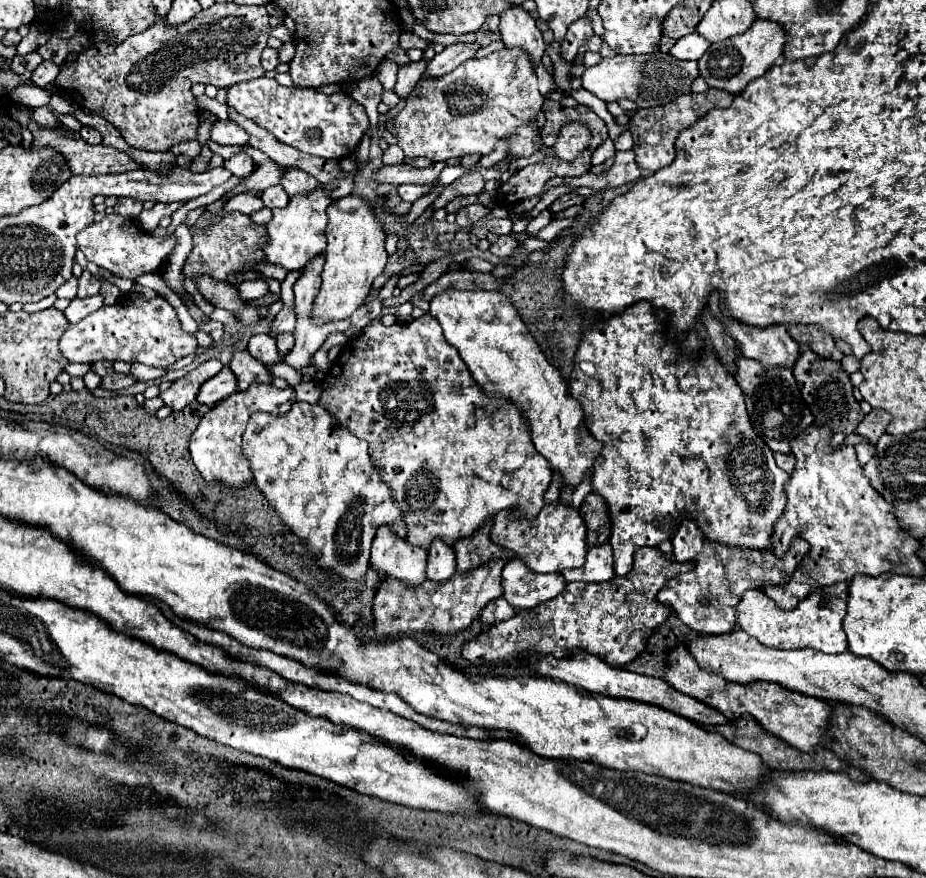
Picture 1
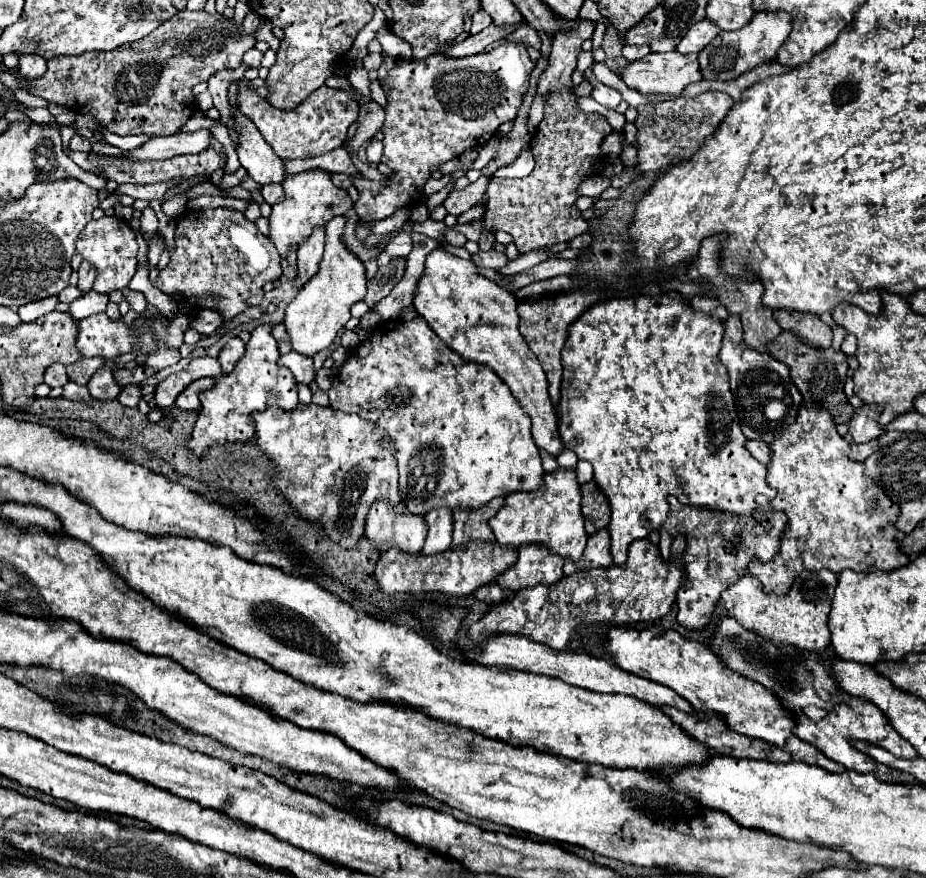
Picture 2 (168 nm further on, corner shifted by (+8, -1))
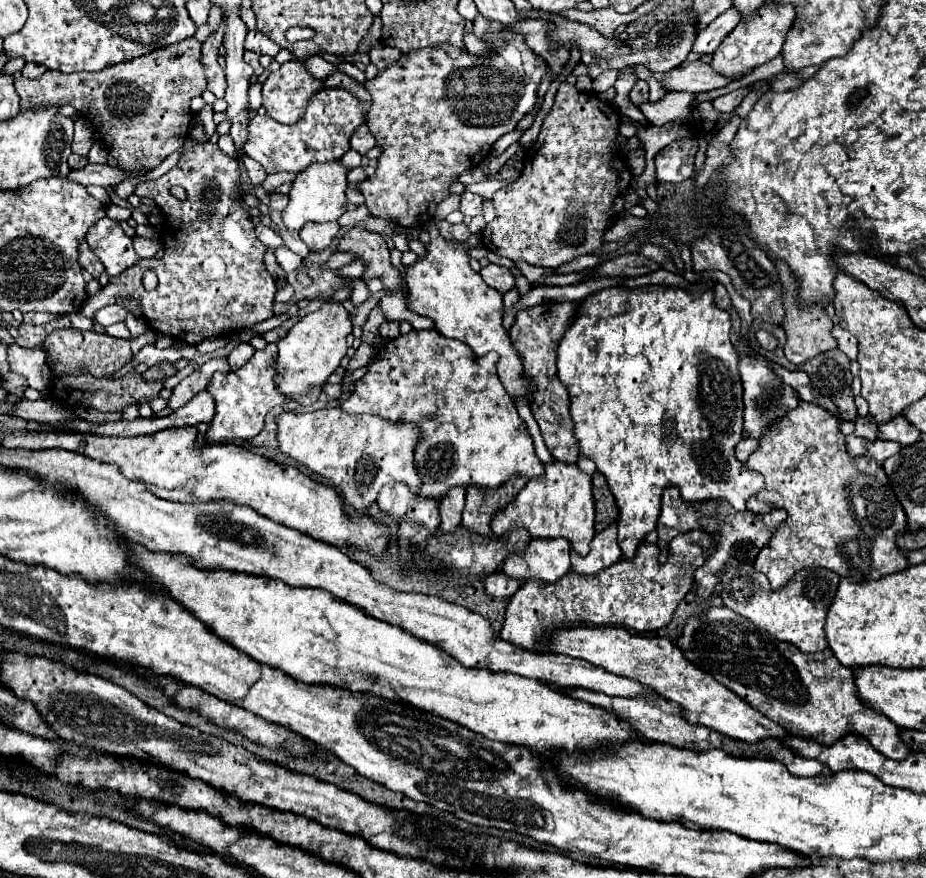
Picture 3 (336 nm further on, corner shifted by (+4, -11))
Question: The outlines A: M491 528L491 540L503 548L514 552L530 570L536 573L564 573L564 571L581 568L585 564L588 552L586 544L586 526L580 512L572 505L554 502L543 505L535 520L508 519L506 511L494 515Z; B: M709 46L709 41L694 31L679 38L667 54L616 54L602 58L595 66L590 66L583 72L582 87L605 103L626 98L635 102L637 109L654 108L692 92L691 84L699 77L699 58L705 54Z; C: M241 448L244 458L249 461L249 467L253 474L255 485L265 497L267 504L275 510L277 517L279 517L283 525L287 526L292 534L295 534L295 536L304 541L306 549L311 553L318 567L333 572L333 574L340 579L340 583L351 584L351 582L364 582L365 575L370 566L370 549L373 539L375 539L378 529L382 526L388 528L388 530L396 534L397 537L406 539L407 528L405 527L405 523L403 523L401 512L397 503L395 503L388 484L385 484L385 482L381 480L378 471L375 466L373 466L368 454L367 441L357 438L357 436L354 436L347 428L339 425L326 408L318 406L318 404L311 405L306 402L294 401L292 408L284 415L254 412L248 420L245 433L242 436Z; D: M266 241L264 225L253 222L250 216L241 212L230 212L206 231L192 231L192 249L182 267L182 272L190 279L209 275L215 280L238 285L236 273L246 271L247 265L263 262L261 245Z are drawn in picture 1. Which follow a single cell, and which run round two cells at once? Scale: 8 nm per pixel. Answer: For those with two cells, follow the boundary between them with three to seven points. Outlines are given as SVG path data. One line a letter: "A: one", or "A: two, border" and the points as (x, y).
A: one
B: two, border (668, 53), (677, 59), (697, 61)
C: one
D: one

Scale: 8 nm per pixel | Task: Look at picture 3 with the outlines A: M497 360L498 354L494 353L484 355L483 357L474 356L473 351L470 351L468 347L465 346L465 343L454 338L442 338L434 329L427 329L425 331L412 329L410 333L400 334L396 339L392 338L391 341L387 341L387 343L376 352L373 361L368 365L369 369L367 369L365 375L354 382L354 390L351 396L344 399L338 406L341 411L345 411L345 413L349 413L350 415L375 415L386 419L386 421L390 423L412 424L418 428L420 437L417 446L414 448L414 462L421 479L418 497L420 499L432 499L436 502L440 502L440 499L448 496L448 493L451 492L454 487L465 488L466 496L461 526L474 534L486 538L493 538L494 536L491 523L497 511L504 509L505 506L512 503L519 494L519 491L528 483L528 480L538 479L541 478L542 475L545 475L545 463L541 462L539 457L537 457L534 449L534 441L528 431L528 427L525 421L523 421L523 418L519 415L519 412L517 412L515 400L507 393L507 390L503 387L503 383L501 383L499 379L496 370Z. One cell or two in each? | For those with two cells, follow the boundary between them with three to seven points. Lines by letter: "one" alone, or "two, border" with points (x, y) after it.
A: two, border (527, 480), (520, 476), (511, 478), (495, 489), (482, 489), (474, 485), (466, 490)

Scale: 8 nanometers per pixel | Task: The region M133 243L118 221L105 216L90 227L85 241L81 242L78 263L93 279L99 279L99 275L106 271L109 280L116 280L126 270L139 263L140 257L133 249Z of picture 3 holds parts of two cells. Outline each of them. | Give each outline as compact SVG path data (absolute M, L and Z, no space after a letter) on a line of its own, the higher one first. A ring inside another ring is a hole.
M107 216L90 227L85 241L89 250L103 263L109 280L116 280L139 263L132 238L126 235L118 221Z
M86 241L80 244L78 263L93 279L99 279L99 275L105 271L103 263L89 250Z

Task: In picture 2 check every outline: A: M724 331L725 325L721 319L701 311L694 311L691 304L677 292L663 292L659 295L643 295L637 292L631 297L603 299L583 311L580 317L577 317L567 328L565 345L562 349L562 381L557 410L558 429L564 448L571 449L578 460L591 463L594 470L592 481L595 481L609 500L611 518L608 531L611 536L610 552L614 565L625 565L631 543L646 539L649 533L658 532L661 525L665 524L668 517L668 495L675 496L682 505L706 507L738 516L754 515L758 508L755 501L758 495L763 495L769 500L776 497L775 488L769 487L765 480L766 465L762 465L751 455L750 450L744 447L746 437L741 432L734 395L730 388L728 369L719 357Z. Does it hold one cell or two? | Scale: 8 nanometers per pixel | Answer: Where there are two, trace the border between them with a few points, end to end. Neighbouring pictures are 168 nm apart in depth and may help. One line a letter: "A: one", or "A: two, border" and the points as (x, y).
A: one

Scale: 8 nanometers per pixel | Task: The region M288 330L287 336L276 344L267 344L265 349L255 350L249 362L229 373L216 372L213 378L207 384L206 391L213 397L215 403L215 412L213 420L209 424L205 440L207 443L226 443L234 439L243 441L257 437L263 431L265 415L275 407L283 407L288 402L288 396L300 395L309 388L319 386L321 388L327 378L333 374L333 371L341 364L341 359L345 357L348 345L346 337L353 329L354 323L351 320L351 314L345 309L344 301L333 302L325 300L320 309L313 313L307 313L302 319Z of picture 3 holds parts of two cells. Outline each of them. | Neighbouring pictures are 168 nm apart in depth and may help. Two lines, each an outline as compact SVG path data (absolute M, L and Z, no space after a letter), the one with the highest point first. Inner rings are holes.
M325 300L320 309L307 313L298 320L288 330L287 336L276 343L278 347L276 383L279 391L286 397L300 395L312 387L321 388L327 382L327 378L340 366L341 359L347 353L346 337L352 333L354 326L351 314L345 309L344 301L334 303Z
M267 344L265 349L255 350L249 362L229 373L216 372L207 384L206 391L213 397L215 412L209 424L205 440L207 443L226 443L234 439L243 441L257 437L263 431L265 415L275 407L283 407L288 398L281 393L276 383L278 347Z

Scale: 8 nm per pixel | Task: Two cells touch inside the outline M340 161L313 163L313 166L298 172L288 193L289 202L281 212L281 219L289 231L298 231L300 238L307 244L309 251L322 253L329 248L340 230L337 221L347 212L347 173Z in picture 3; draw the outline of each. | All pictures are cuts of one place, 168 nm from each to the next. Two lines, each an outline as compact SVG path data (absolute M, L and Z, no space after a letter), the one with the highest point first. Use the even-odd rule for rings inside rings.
M340 161L313 163L313 166L298 172L288 193L289 202L281 212L281 219L289 231L301 232L309 223L337 222L347 212L347 173L348 170Z
M337 222L309 223L301 229L299 235L309 247L309 251L322 253L329 248L329 244L332 243L339 230L340 225Z

